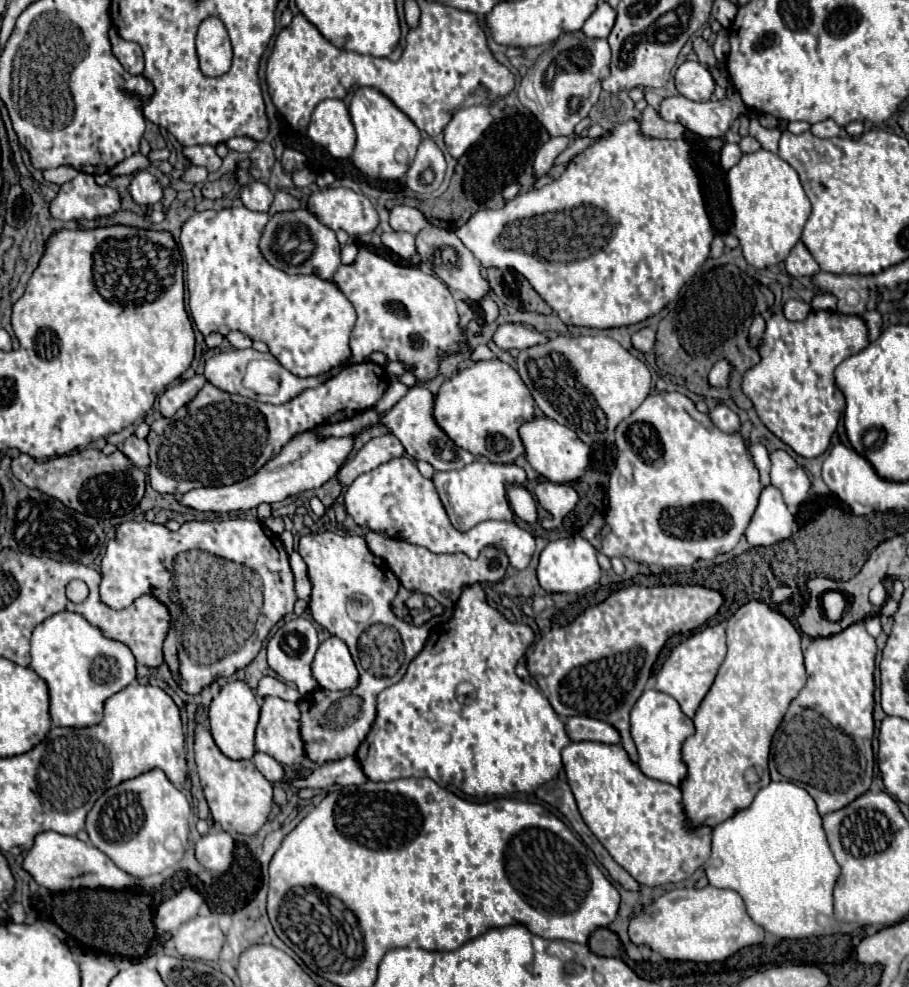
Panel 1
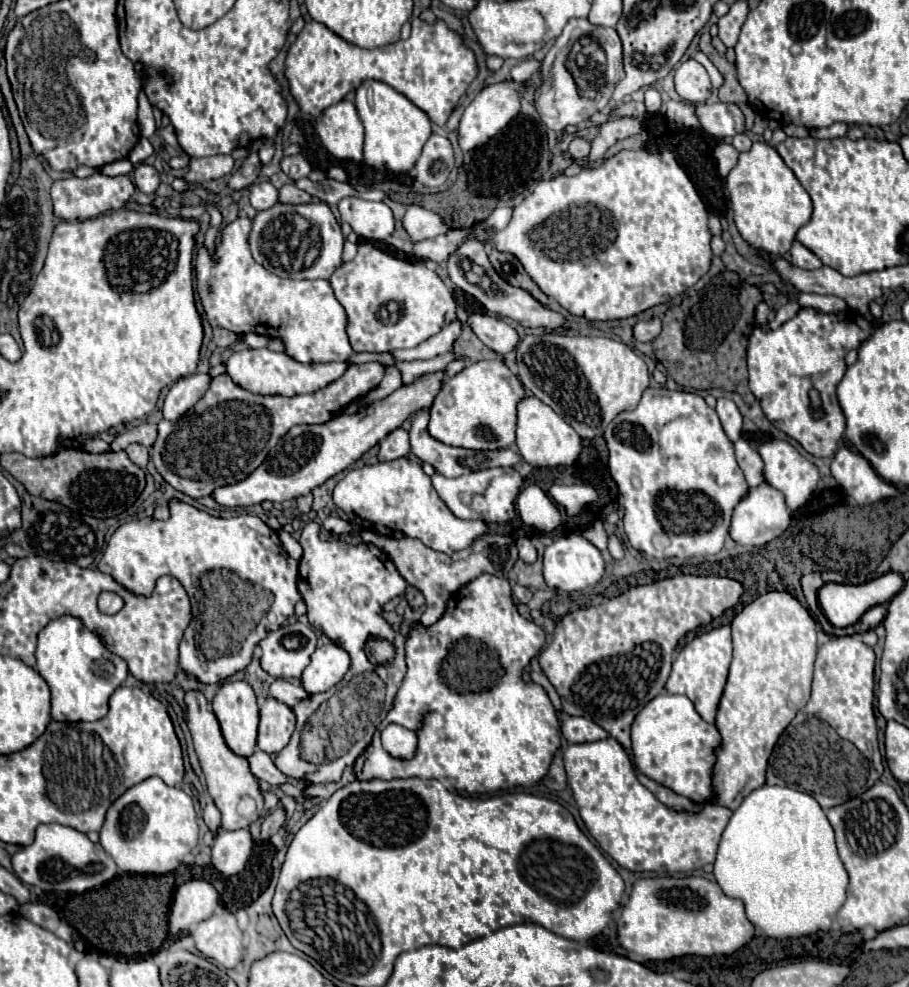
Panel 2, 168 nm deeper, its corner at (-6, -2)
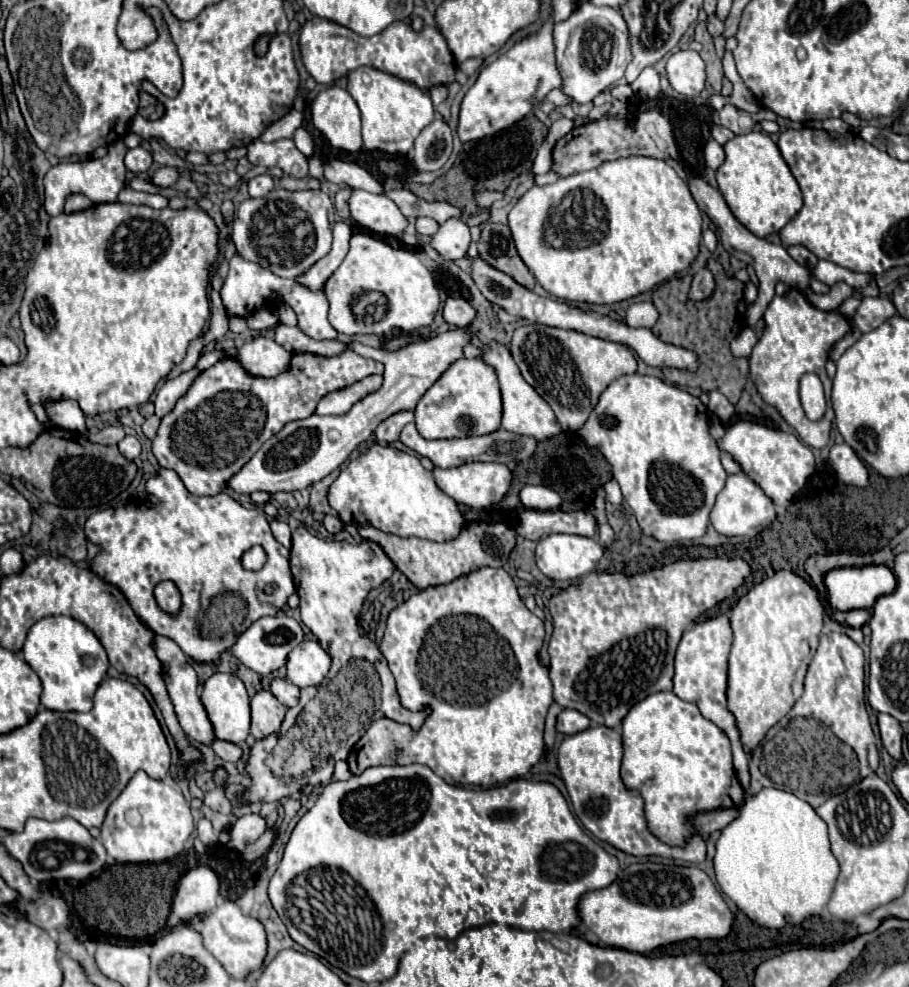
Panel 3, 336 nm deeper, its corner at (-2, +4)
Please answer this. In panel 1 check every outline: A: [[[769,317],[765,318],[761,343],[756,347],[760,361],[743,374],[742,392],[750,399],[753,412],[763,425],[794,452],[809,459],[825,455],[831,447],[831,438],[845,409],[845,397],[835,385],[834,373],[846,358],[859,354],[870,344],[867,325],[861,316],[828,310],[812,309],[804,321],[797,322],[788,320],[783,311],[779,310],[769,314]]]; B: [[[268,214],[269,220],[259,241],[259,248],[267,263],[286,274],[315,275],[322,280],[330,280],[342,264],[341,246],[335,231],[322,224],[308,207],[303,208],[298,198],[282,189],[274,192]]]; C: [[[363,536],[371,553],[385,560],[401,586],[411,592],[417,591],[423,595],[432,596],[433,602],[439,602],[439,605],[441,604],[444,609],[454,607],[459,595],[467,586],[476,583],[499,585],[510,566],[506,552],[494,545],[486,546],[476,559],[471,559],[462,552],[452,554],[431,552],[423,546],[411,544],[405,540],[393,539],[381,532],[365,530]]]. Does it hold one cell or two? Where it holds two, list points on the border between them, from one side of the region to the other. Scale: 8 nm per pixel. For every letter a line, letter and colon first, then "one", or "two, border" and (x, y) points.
A: one
B: two, border (301, 207), (277, 211), (269, 215)
C: one

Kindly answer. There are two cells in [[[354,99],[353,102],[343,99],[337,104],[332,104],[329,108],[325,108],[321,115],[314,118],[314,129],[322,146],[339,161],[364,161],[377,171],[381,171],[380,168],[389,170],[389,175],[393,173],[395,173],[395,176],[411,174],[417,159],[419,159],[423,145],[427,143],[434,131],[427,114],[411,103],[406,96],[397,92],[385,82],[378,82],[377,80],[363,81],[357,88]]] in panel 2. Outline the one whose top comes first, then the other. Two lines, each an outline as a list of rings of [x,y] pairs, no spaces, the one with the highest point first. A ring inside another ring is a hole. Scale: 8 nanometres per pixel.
[[[366,80],[359,85],[354,98],[357,114],[364,126],[363,159],[377,171],[389,170],[389,175],[411,174],[422,147],[431,137],[434,127],[427,114],[385,82]]]
[[[343,99],[325,108],[314,118],[314,129],[322,146],[339,161],[364,161],[364,126],[354,101]]]

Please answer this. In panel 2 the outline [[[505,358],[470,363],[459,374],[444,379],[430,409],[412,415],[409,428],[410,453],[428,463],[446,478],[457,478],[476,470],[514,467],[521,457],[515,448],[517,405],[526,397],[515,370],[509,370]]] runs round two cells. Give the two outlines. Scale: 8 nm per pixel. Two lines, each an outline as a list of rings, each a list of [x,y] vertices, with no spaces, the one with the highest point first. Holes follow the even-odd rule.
[[[505,358],[470,363],[459,374],[444,379],[430,406],[428,431],[433,438],[458,448],[478,451],[515,447],[517,405],[526,397],[515,370],[509,370]]]
[[[427,408],[418,410],[412,415],[411,428],[409,428],[408,432],[410,438],[410,453],[413,458],[416,458],[416,460],[419,460],[421,463],[431,464],[431,466],[435,468],[435,471],[441,474],[441,476],[457,478],[476,470],[485,470],[486,468],[514,467],[520,462],[521,457],[515,447],[504,450],[478,451],[449,446],[440,440],[436,440],[428,431],[429,415],[430,412]]]

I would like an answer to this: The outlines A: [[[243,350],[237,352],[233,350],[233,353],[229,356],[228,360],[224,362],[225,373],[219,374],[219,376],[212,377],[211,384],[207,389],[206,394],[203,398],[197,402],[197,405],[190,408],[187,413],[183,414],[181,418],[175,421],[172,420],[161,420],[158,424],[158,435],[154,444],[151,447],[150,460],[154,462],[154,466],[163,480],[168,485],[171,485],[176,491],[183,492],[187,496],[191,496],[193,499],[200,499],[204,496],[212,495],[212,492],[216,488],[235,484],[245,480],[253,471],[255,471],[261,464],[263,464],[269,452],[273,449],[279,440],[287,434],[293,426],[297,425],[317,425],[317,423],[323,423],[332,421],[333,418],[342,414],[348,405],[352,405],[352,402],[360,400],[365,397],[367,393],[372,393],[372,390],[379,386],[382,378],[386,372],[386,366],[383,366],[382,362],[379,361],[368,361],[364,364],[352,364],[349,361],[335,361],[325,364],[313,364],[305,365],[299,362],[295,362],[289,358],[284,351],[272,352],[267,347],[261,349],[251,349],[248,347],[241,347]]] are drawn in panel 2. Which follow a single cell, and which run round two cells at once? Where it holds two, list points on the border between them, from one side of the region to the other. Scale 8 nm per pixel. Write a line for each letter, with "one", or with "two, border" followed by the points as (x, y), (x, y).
A: two, border (353, 364), (335, 381), (313, 392), (290, 397), (253, 393), (235, 383), (225, 372)

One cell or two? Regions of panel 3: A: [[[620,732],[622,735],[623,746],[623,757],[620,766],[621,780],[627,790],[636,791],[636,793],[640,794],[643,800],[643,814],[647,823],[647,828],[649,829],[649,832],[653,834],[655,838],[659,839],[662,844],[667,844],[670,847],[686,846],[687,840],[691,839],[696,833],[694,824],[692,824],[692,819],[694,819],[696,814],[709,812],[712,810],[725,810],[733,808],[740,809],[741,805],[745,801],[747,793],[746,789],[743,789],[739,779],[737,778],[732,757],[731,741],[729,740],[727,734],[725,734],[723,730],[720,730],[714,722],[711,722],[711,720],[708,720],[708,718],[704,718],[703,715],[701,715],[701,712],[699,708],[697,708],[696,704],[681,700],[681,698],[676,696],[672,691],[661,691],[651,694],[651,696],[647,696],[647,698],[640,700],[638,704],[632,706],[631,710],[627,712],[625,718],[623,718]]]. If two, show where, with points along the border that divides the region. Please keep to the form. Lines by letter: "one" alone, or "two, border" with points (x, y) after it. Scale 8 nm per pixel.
A: one

